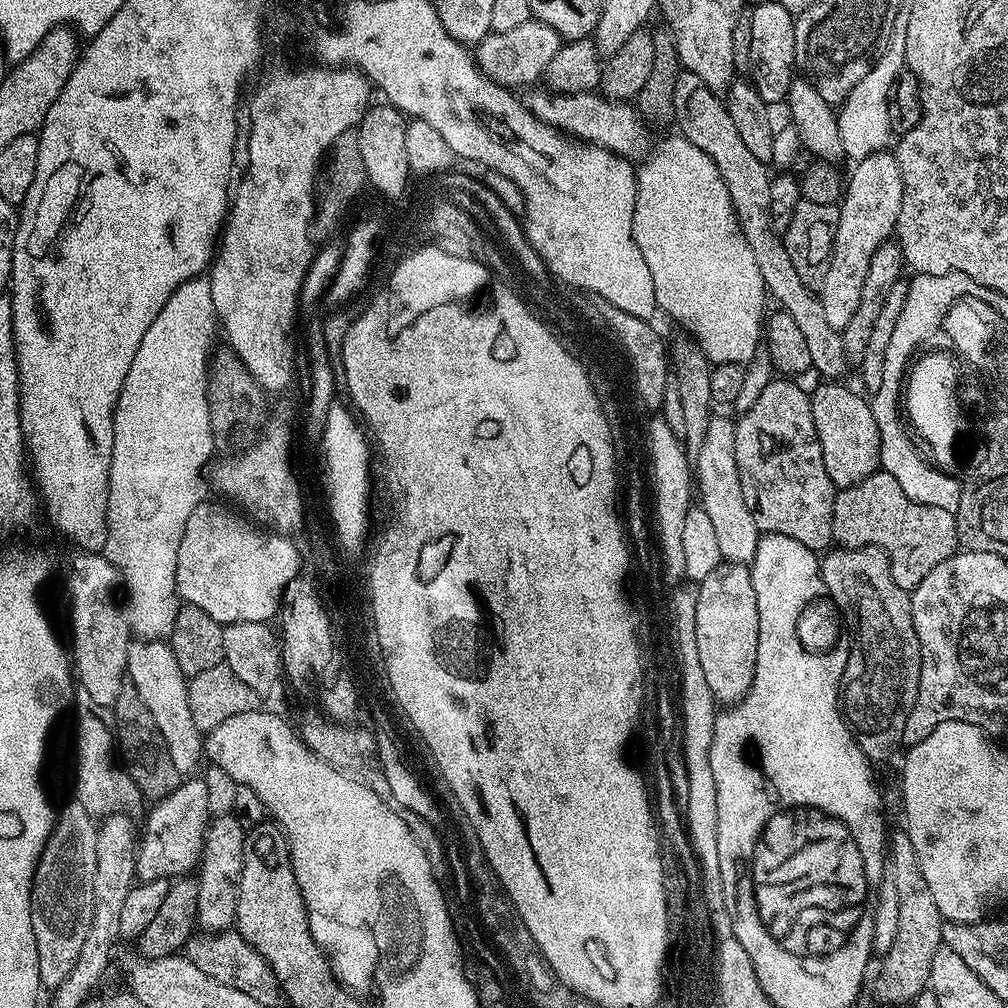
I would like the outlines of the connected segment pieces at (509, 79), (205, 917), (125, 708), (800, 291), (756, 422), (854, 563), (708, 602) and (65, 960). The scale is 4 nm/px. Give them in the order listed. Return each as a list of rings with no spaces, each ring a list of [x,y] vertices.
[[[530,19],[522,22],[522,26],[517,26],[515,30],[506,30],[505,32],[491,31],[485,40],[480,41],[474,48],[474,59],[480,68],[482,74],[499,84],[501,88],[509,90],[517,90],[523,84],[532,84],[541,79],[546,70],[546,66],[550,66],[550,62],[554,62],[554,56],[558,54],[562,41],[560,35],[550,26],[546,26],[546,22],[538,19]]]
[[[231,812],[221,816],[212,816],[208,821],[208,829],[204,832],[204,844],[200,847],[200,863],[198,865],[198,914],[196,923],[205,933],[215,934],[233,927],[236,919],[236,903],[238,902],[238,882],[242,878],[242,866],[244,865],[244,838],[246,830],[238,826],[238,818],[234,818]]]
[[[131,681],[124,682],[113,704],[112,714],[115,718],[112,720],[114,740],[119,755],[120,752],[122,754],[121,763],[128,777],[137,786],[141,799],[156,803],[167,794],[173,793],[182,782],[182,774],[175,769],[154,718],[151,717],[150,710],[147,710],[145,702],[141,700]]]
[[[681,71],[674,90],[674,106],[676,107],[674,124],[675,127],[680,127],[677,128],[679,135],[694,142],[694,146],[698,146],[698,150],[702,150],[702,154],[710,154],[714,166],[718,166],[718,174],[722,174],[722,182],[726,182],[726,186],[730,190],[732,205],[736,211],[736,217],[738,217],[738,226],[742,226],[742,234],[746,234],[746,242],[750,242],[750,250],[754,250],[754,262],[758,262],[758,270],[764,279],[767,295],[771,299],[773,296],[780,303],[777,305],[786,314],[790,314],[790,318],[794,318],[795,324],[800,327],[806,347],[810,349],[812,367],[820,372],[821,377],[843,377],[840,375],[850,367],[850,361],[844,355],[844,346],[840,337],[841,329],[830,326],[830,322],[826,322],[826,313],[822,310],[819,295],[805,284],[804,279],[798,274],[798,270],[794,270],[794,262],[790,262],[790,254],[784,248],[783,239],[772,228],[770,194],[773,177],[768,176],[769,165],[765,161],[754,158],[754,154],[750,154],[750,150],[742,143],[742,138],[738,138],[738,130],[731,121],[730,114],[724,108],[723,99],[717,93],[712,92],[710,86],[706,86],[706,82],[702,82],[702,78],[698,78],[698,74]]]
[[[773,378],[758,396],[758,402],[739,419],[735,421],[734,458],[738,462],[738,478],[742,478],[742,498],[746,498],[754,522],[761,533],[786,534],[786,538],[802,542],[811,552],[823,553],[833,543],[832,515],[838,490],[830,482],[830,474],[826,474],[826,462],[822,462],[811,395],[803,393],[791,379]]]
[[[837,547],[835,551],[829,551],[820,560],[820,577],[824,580],[827,595],[831,596],[832,600],[840,607],[840,613],[844,615],[844,620],[850,622],[850,630],[854,630],[854,646],[852,647],[850,658],[844,662],[844,677],[840,680],[840,706],[848,727],[852,729],[852,734],[856,737],[856,745],[864,751],[869,761],[877,762],[876,760],[886,759],[895,750],[896,744],[899,745],[901,743],[902,730],[906,726],[906,718],[910,718],[910,710],[918,698],[918,686],[920,685],[920,647],[918,646],[918,634],[914,634],[912,597],[909,593],[902,590],[902,586],[898,586],[898,582],[894,582],[892,564],[888,560],[887,552],[883,552],[881,548]]]
[[[721,564],[706,578],[699,581],[698,610],[694,618],[694,634],[698,642],[698,662],[706,673],[706,682],[710,685],[712,696],[717,705],[735,706],[744,699],[752,687],[754,666],[758,658],[758,598],[754,598],[752,570],[747,564]]]
[[[69,802],[64,809],[59,809],[54,820],[52,833],[48,836],[46,846],[36,863],[36,874],[32,877],[32,897],[30,898],[30,922],[34,930],[34,938],[38,946],[38,974],[40,983],[45,989],[55,990],[66,982],[66,974],[70,974],[71,967],[78,960],[78,953],[82,950],[82,942],[86,933],[90,931],[90,918],[94,918],[94,862],[97,821],[82,806]]]

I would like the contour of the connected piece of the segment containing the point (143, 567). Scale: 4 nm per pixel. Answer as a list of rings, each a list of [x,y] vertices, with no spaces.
[[[207,279],[188,280],[178,286],[178,290],[170,294],[170,302],[158,310],[158,318],[150,322],[150,330],[142,334],[138,354],[134,354],[134,362],[130,362],[130,374],[126,374],[122,394],[116,403],[114,450],[108,475],[108,533],[102,555],[120,572],[123,591],[124,588],[128,591],[128,601],[123,601],[122,608],[129,633],[138,640],[167,641],[174,630],[178,607],[178,546],[190,514],[194,514],[199,504],[205,503],[206,469],[214,445],[208,377],[216,332],[218,336],[214,298]]]

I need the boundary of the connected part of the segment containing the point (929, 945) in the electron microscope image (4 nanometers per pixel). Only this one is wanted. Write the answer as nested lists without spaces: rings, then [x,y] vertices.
[[[900,830],[893,836],[891,833],[890,847],[886,852],[886,868],[898,898],[900,929],[890,950],[883,953],[882,960],[888,963],[888,973],[877,982],[876,988],[886,1003],[907,1005],[919,992],[929,987],[930,962],[942,946],[942,917],[938,906],[934,906],[934,894],[930,894],[930,886],[926,886],[926,878],[922,878],[918,853],[914,851],[914,842],[910,842],[907,831]]]

